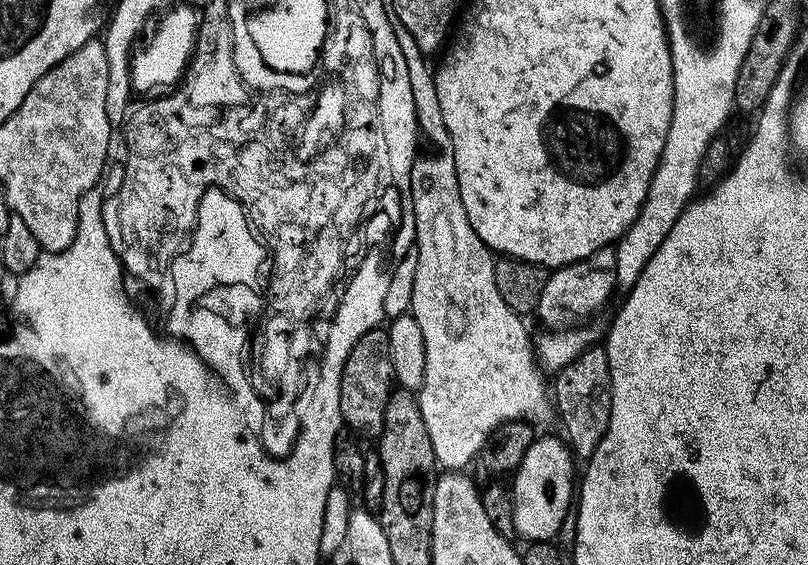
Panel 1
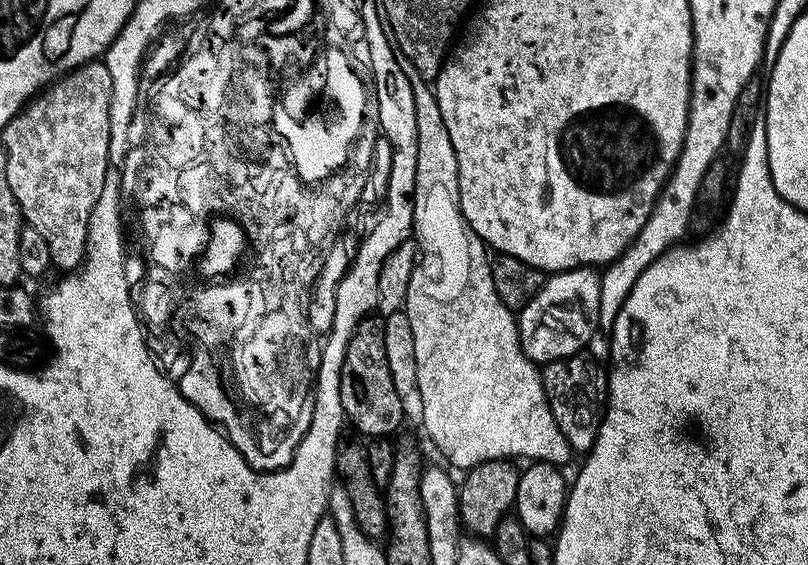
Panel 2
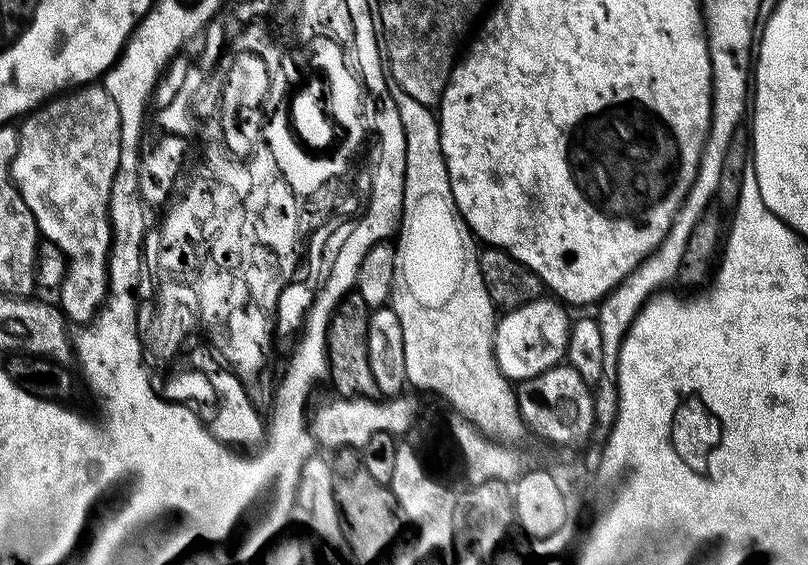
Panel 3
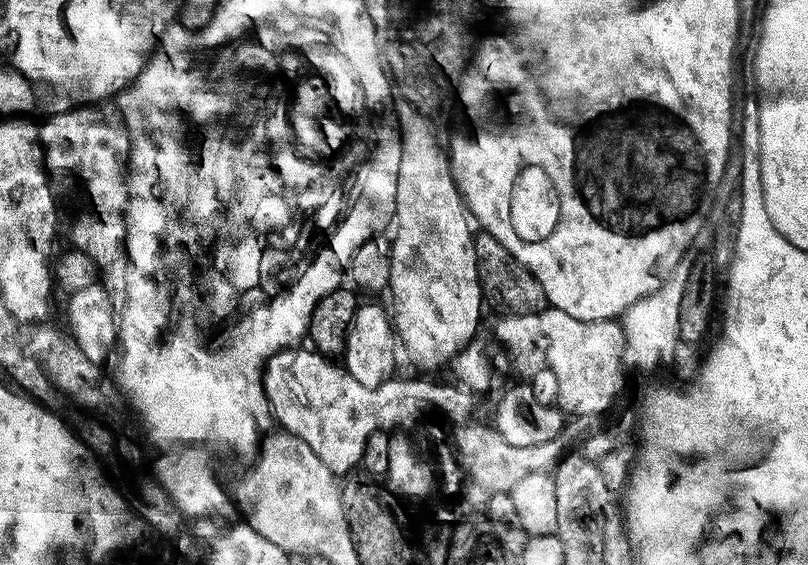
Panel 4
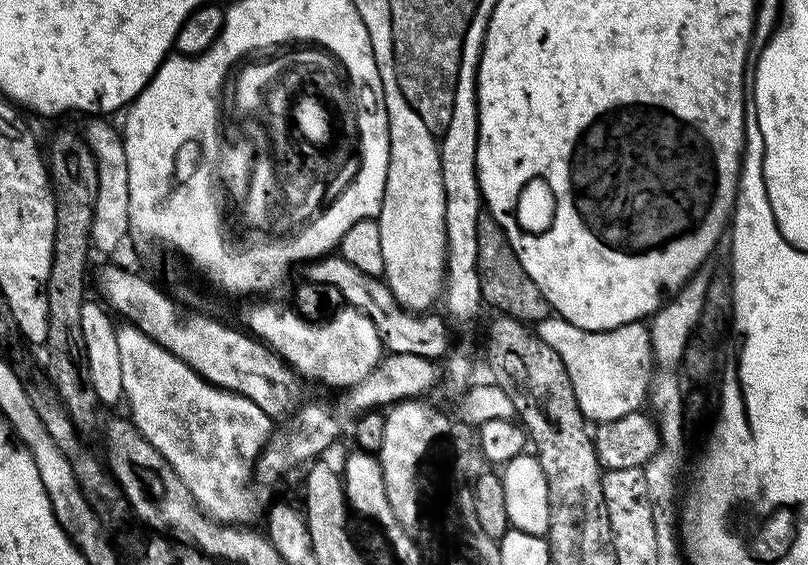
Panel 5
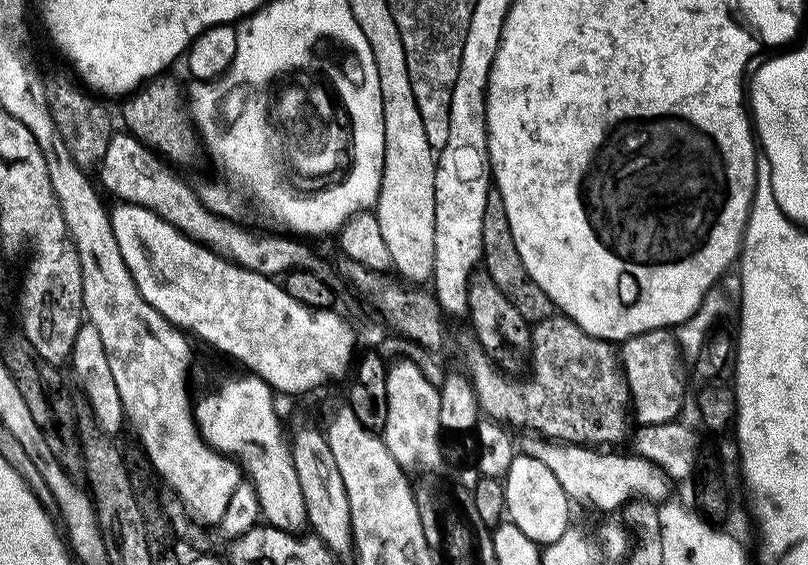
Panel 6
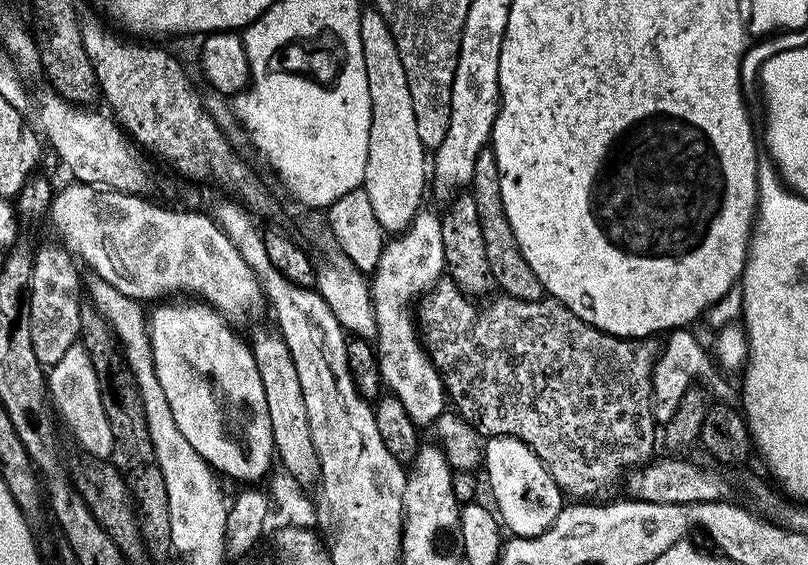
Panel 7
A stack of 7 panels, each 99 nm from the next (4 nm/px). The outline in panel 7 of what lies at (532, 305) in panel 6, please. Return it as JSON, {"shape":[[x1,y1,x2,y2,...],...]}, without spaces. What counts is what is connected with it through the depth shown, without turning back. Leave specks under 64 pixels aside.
{"shape":[[491,147,484,148,478,162,474,162,470,188,476,198,476,209,482,226,482,242,486,246,486,258,490,262,495,287,500,288,499,291,506,296,513,296,519,300,533,299,541,291,540,280,534,274,534,270,530,270,530,262,526,262,514,238,514,230,510,230,510,218,506,218,506,210,502,206,496,155,492,153]]}

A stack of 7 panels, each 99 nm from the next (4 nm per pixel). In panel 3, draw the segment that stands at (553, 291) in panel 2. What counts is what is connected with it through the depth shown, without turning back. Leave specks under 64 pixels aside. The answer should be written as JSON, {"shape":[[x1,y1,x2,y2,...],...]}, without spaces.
{"shape":[[541,296,525,306,509,309,499,317,495,330,495,358,508,380,527,382,559,365,567,357,572,318,569,318,566,311,567,307,561,301,550,296]]}

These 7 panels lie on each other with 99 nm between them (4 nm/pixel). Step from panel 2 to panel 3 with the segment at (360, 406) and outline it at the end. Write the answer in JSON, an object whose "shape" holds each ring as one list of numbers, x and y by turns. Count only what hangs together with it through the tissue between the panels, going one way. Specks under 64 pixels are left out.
{"shape":[[351,291,332,311,328,323,328,375,340,398,372,398,377,395,374,370,370,368,368,353,368,327,373,309,366,306,362,294]]}

